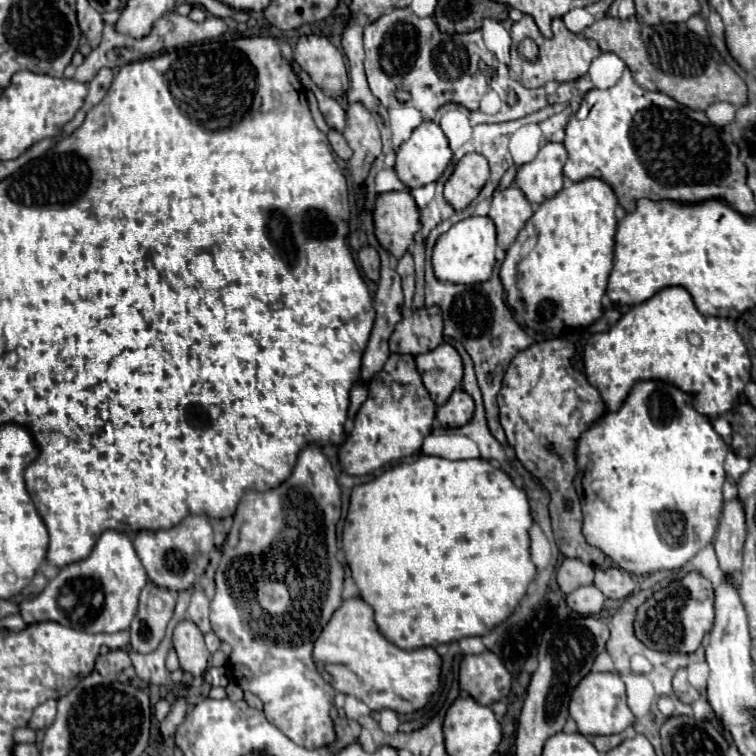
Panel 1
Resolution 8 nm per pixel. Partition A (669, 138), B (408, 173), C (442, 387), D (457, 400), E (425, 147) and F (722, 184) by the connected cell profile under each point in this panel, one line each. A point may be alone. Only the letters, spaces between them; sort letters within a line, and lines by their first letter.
A F
B E
C
D

